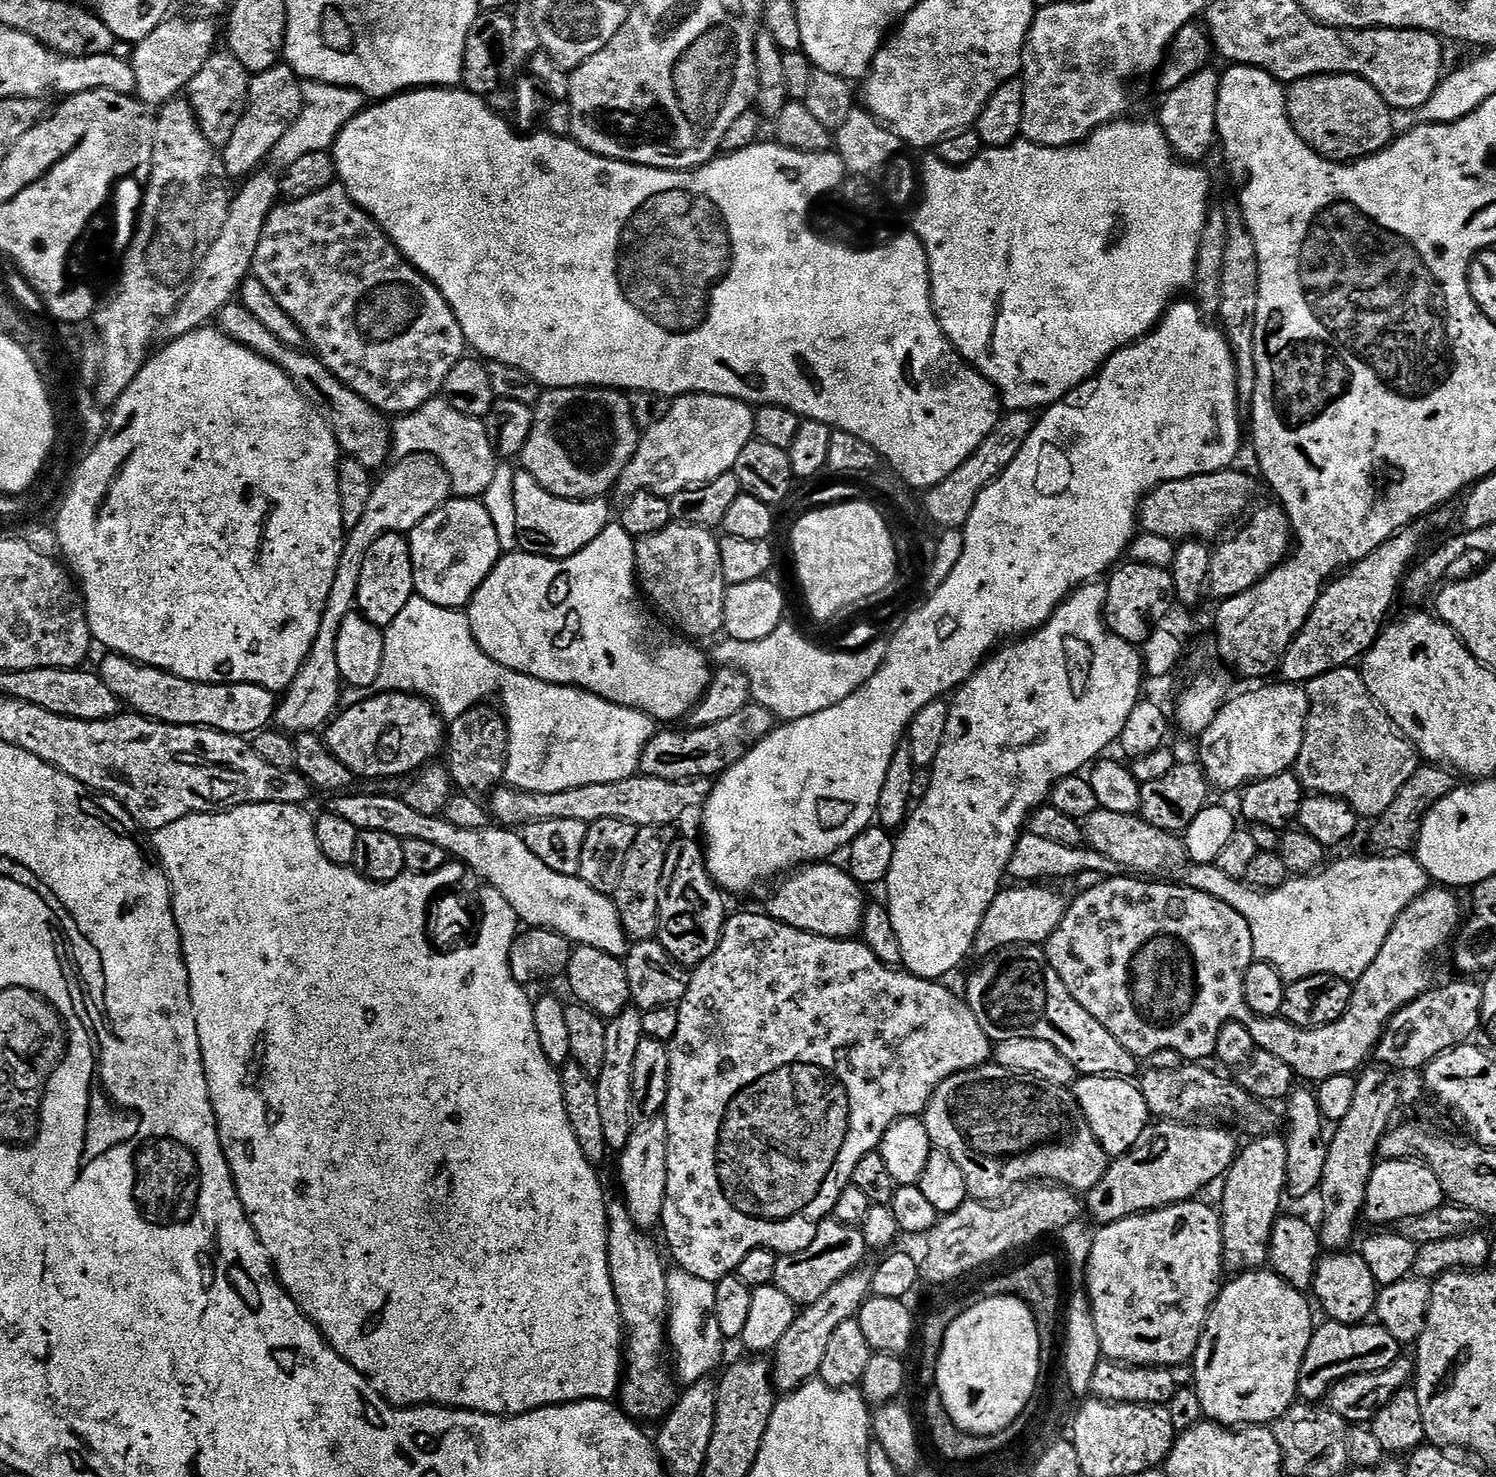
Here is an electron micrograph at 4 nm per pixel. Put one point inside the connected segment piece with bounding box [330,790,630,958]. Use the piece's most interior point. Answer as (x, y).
(499, 856)

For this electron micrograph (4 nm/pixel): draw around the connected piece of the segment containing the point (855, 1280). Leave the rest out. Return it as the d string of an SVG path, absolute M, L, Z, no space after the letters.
M868 1266L855 1268L851 1274L830 1286L830 1290L826 1290L826 1294L818 1298L818 1302L807 1305L797 1315L794 1326L790 1326L786 1334L782 1334L782 1342L778 1342L770 1360L772 1383L775 1384L777 1393L797 1392L808 1381L819 1377L822 1358L830 1347L830 1338L834 1338L834 1330L838 1330L842 1322L856 1317L862 1305L868 1300L871 1290L872 1268Z

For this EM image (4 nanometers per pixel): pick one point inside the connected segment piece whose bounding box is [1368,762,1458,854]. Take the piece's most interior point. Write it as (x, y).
(1397, 830)

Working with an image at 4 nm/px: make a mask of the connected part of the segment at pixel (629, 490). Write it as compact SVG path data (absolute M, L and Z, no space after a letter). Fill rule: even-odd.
M704 392L677 396L672 400L670 414L666 414L666 418L658 422L658 426L643 429L638 450L620 475L618 492L624 498L633 496L635 492L653 492L671 498L685 488L695 488L697 484L710 482L735 469L738 454L742 454L742 446L746 446L754 438L755 427L753 409L743 400L735 400L729 396L708 396Z

